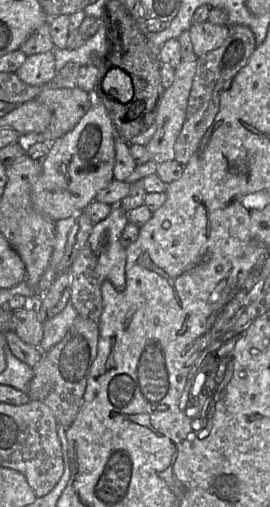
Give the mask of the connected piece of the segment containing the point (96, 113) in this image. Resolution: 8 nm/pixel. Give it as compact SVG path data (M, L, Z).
M93 99L91 107L76 126L50 143L48 155L41 167L41 174L31 190L31 201L34 208L55 222L83 212L91 202L95 201L97 193L106 188L114 179L114 140L115 128L104 104Z

